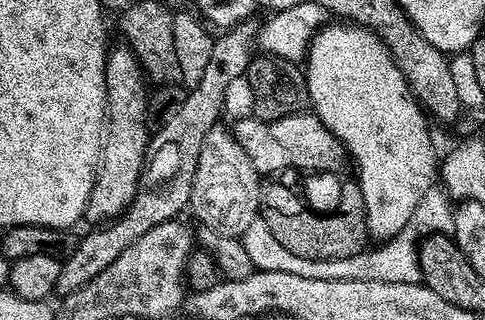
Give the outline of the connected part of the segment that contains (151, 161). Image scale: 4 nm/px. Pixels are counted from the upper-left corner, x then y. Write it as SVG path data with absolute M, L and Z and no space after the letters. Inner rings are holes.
M252 20L240 21L234 29L224 30L214 40L211 47L211 59L203 71L203 79L195 83L186 92L183 103L179 103L179 111L163 123L149 139L145 152L145 166L139 175L139 183L135 191L135 199L131 199L128 207L108 223L98 224L85 238L78 240L74 249L61 261L61 270L55 290L58 298L64 299L79 291L95 275L107 271L135 239L143 239L151 227L159 227L159 223L180 218L181 212L189 209L191 187L195 179L195 171L199 163L199 151L205 142L205 136L218 128L223 117L223 95L227 95L227 87L231 79L244 77L249 70L249 63L257 49L258 26Z

